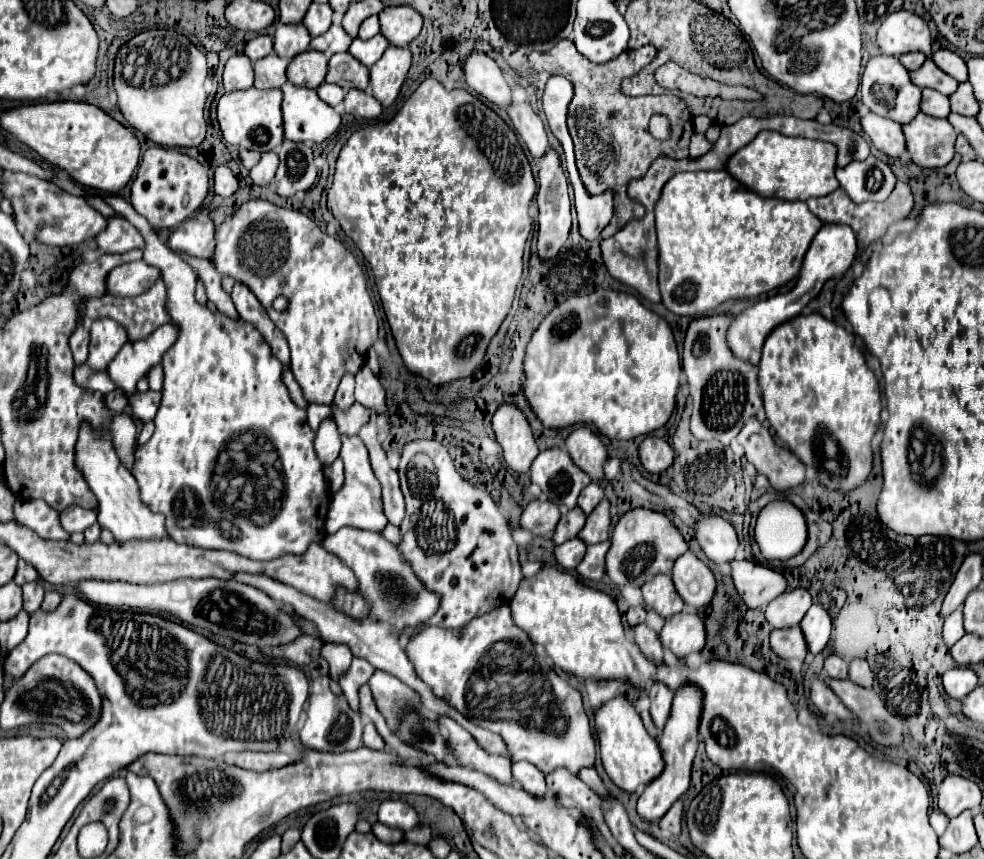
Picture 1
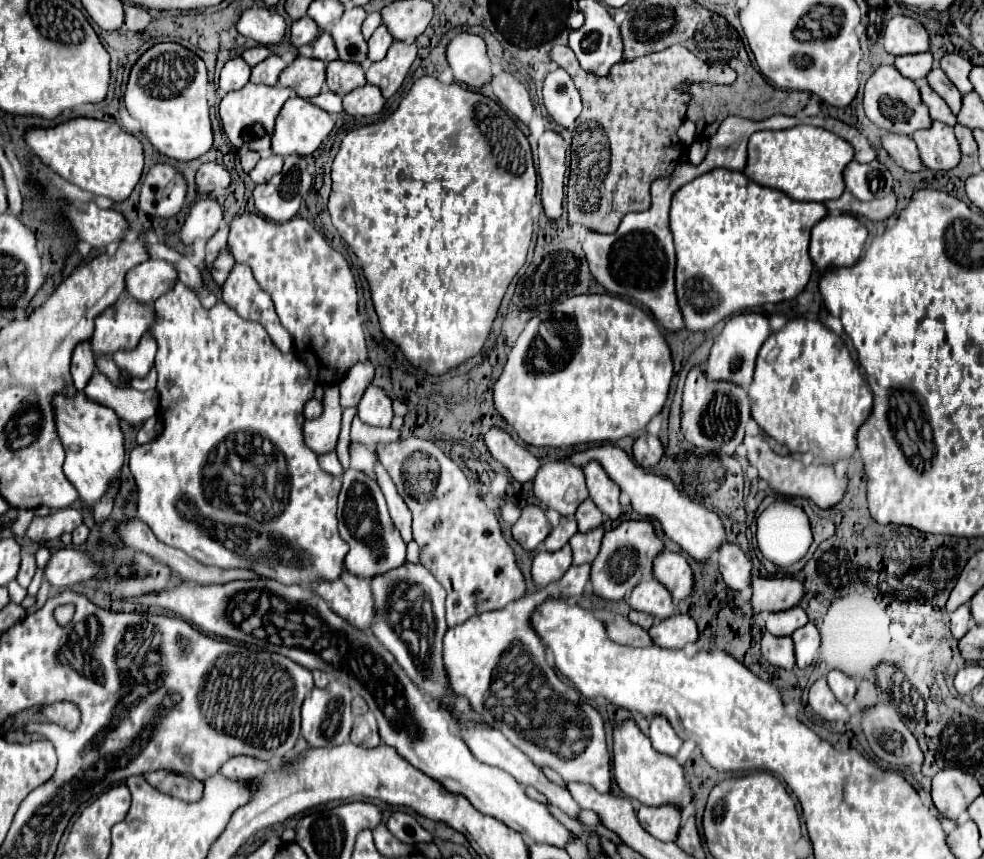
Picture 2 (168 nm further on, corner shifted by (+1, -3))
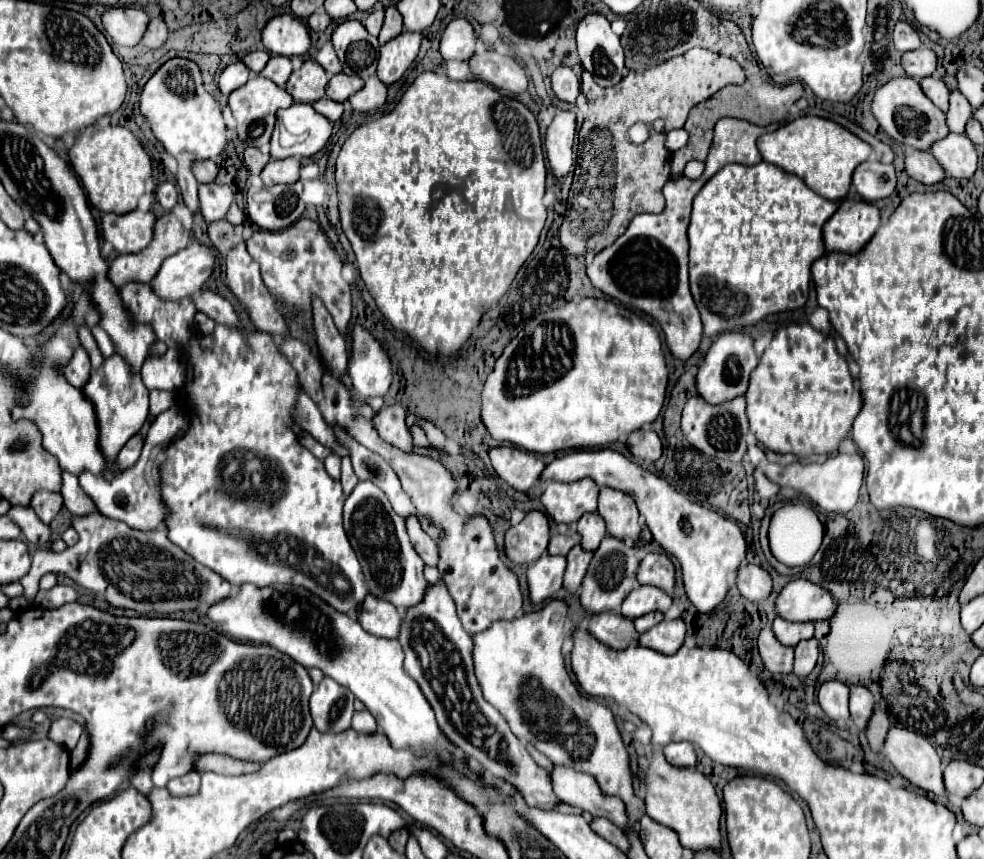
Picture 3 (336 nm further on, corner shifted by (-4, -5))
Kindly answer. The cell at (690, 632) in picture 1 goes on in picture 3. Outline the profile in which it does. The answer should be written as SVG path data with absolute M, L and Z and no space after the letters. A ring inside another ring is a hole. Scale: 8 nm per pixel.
M664 619L662 623L654 625L646 633L642 633L638 643L642 647L662 651L664 655L672 655L682 647L684 637L686 637L686 625L682 619L674 619L674 621Z

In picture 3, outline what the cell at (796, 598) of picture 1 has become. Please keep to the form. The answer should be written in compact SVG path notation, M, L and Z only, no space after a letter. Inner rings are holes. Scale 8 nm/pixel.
M776 617L772 629L774 629L778 641L788 647L796 647L802 639L814 637L814 623L790 623L782 617Z

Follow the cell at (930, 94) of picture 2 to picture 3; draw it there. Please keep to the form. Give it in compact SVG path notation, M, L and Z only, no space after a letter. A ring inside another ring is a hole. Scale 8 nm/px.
M934 75L924 77L924 79L920 79L920 87L934 105L938 105L942 111L948 111L950 89L946 87L946 83L940 77L934 77Z

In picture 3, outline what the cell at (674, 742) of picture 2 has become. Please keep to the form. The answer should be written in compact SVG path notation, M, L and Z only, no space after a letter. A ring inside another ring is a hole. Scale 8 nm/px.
M670 743L664 749L664 757L670 765L674 767L682 767L682 769L692 769L696 765L696 751L692 747L692 743Z

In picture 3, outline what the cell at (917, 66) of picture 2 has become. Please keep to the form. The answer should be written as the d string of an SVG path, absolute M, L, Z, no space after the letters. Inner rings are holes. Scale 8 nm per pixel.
M928 47L906 51L902 55L902 67L904 67L906 75L914 77L914 79L934 75L934 71L936 71L936 53Z

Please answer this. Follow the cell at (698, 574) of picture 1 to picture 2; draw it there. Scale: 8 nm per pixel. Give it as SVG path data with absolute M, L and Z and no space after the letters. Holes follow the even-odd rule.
M663 551L653 563L653 575L659 583L663 583L675 601L683 601L693 595L695 579L687 559L681 553Z

